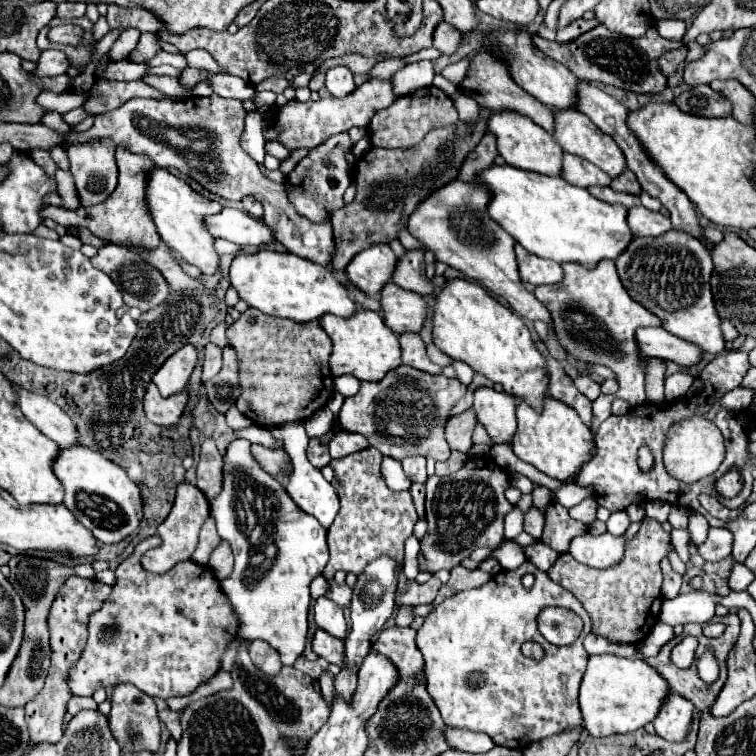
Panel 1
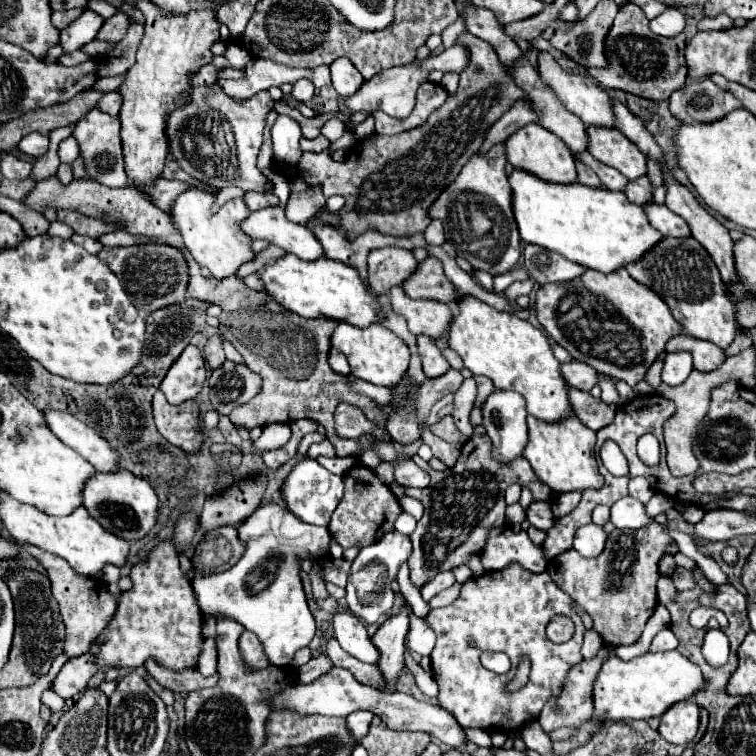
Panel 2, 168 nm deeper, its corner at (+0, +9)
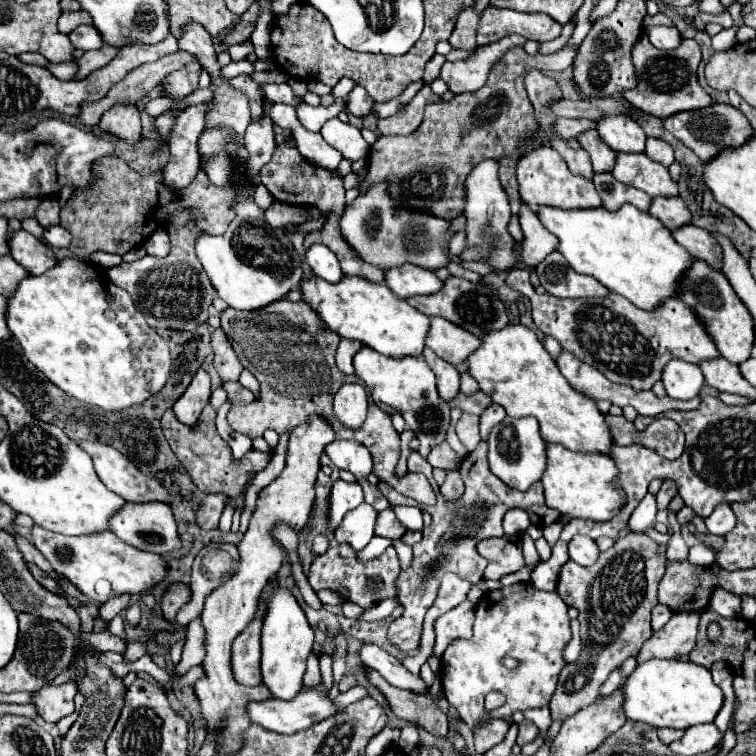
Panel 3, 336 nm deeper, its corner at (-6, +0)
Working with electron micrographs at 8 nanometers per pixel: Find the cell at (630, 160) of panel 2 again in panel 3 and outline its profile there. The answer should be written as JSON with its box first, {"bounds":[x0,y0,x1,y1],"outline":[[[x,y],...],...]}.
{"bounds":[612,152,678,196],"outline":[[[616,152],[616,166],[612,176],[618,182],[630,184],[634,188],[644,190],[646,194],[654,196],[676,196],[678,186],[672,182],[668,168],[658,162],[652,162],[646,154],[622,154]]]}

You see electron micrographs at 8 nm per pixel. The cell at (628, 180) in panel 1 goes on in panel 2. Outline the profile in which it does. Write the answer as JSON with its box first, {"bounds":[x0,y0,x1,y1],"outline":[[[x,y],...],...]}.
{"bounds":[624,177,652,205],"outline":[[[642,177],[640,181],[630,181],[628,189],[624,193],[636,205],[652,203],[652,183],[650,183],[648,177]]]}

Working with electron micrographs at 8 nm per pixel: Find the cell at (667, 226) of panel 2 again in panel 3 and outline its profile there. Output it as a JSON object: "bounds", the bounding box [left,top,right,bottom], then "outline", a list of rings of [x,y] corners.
{"bounds":[672,224,722,270],"outline":[[[690,224],[690,226],[682,226],[682,230],[672,230],[672,236],[680,246],[684,246],[688,250],[690,256],[706,260],[710,266],[720,270],[722,250],[720,250],[718,242],[710,236],[710,232]]]}

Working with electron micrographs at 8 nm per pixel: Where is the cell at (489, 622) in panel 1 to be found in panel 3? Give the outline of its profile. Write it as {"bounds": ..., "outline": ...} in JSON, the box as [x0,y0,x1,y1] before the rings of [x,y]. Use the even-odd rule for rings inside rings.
{"bounds":[440,582,572,730],"outline":[[[530,582],[490,590],[476,604],[472,630],[474,636],[470,640],[456,638],[450,642],[440,664],[444,696],[462,720],[476,730],[482,720],[510,718],[516,710],[524,712],[528,708],[548,706],[558,684],[558,674],[568,664],[564,660],[564,648],[572,638],[568,606],[560,594],[538,590]],[[504,658],[516,658],[520,666],[508,670],[502,664]],[[492,690],[506,694],[506,704],[486,712],[484,698]]]}

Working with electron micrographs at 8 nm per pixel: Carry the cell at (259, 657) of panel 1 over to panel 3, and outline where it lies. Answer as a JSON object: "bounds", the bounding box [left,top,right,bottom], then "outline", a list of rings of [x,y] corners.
{"bounds":[232,612,260,686],"outline":[[[260,612],[250,622],[250,626],[234,640],[232,646],[232,672],[236,682],[242,686],[260,686]]]}

